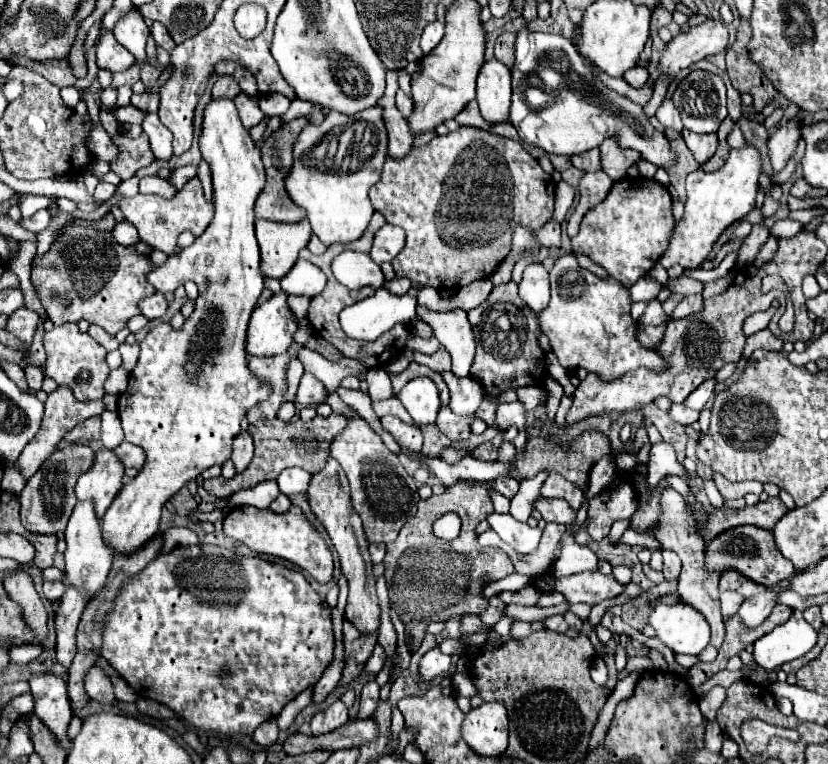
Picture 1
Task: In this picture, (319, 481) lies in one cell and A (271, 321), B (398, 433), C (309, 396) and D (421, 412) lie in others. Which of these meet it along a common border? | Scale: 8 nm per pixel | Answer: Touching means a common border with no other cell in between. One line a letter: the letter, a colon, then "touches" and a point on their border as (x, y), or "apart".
A: apart
B: apart
C: apart
D: apart

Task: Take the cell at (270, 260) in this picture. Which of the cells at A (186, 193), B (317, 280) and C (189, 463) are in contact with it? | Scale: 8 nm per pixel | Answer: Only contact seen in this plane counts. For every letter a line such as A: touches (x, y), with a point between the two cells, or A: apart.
A: apart
B: touches (289, 270)
C: touches (259, 250)

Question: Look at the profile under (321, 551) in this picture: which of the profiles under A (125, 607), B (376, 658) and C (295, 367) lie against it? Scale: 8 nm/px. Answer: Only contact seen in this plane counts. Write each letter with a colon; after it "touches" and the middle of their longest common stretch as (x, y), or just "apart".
A: touches (299, 569)
B: apart
C: apart

